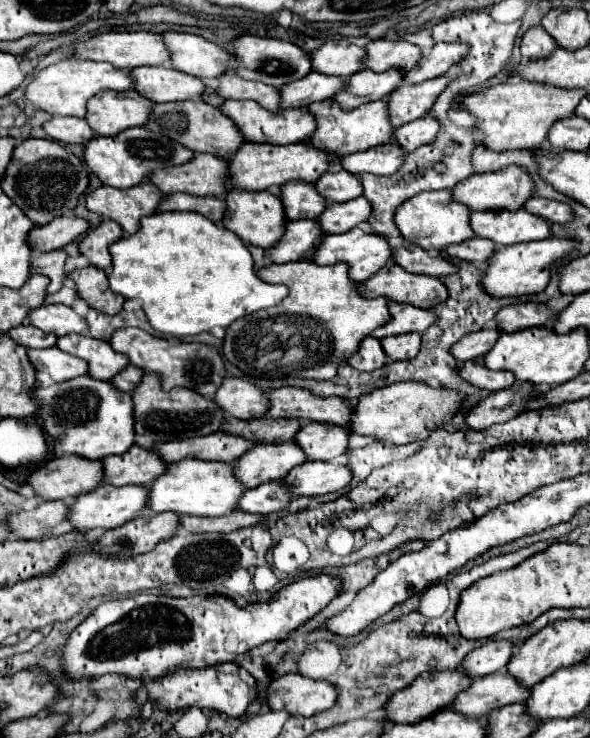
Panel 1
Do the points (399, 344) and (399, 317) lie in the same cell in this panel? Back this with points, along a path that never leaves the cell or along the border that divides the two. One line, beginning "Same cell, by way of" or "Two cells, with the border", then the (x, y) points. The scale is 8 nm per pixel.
Two cells, with the border (380, 340), (382, 340), (384, 337), (403, 335), (404, 333), (421, 334)

